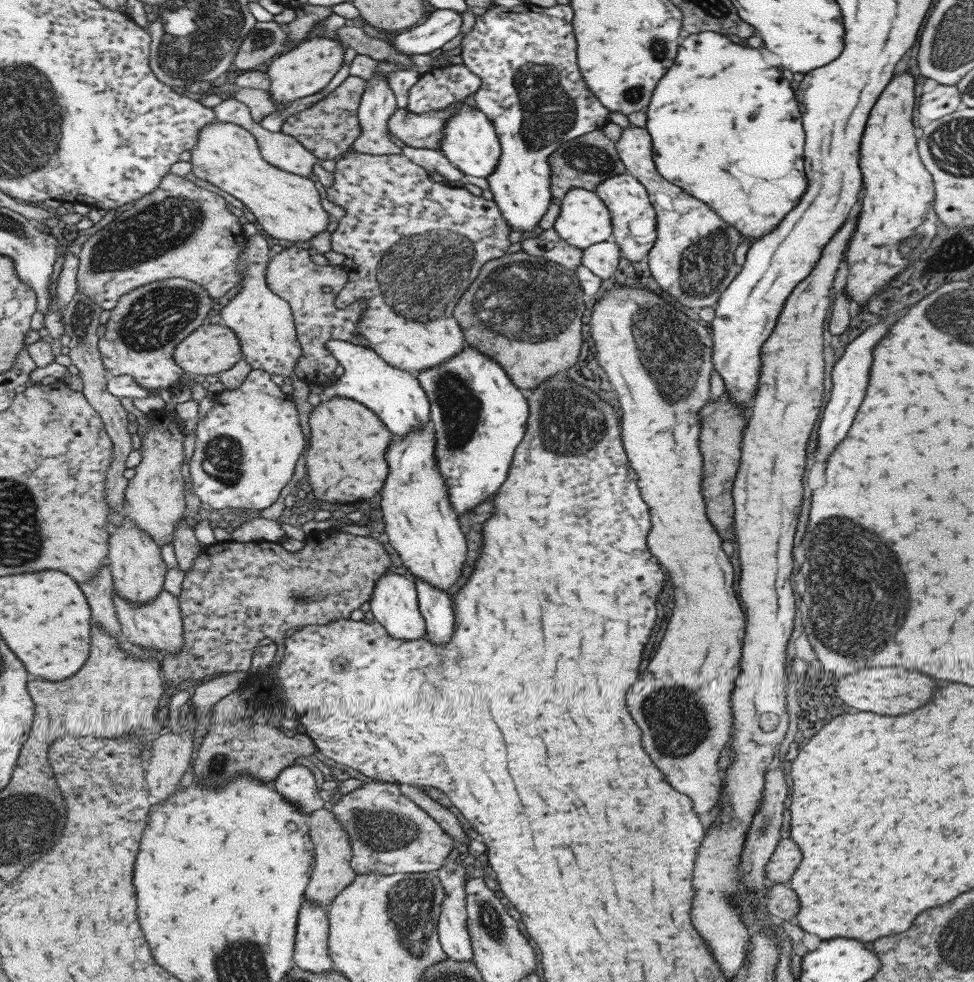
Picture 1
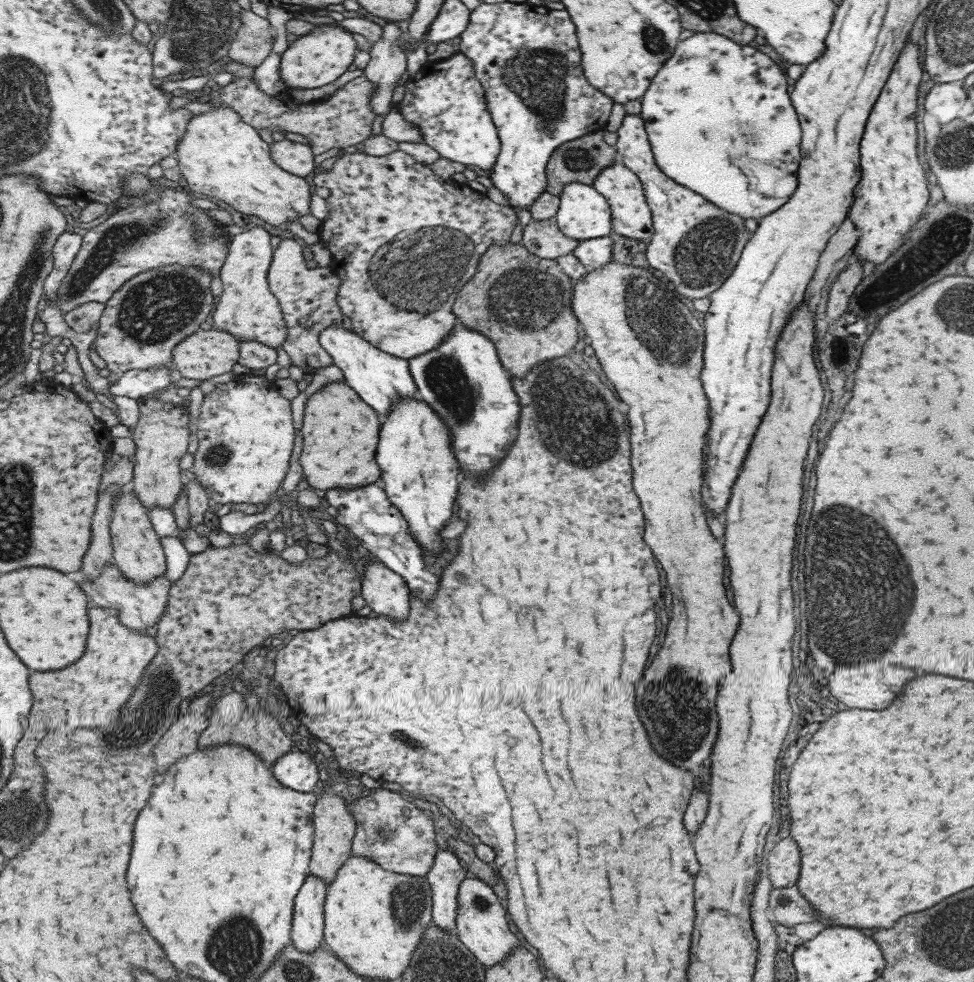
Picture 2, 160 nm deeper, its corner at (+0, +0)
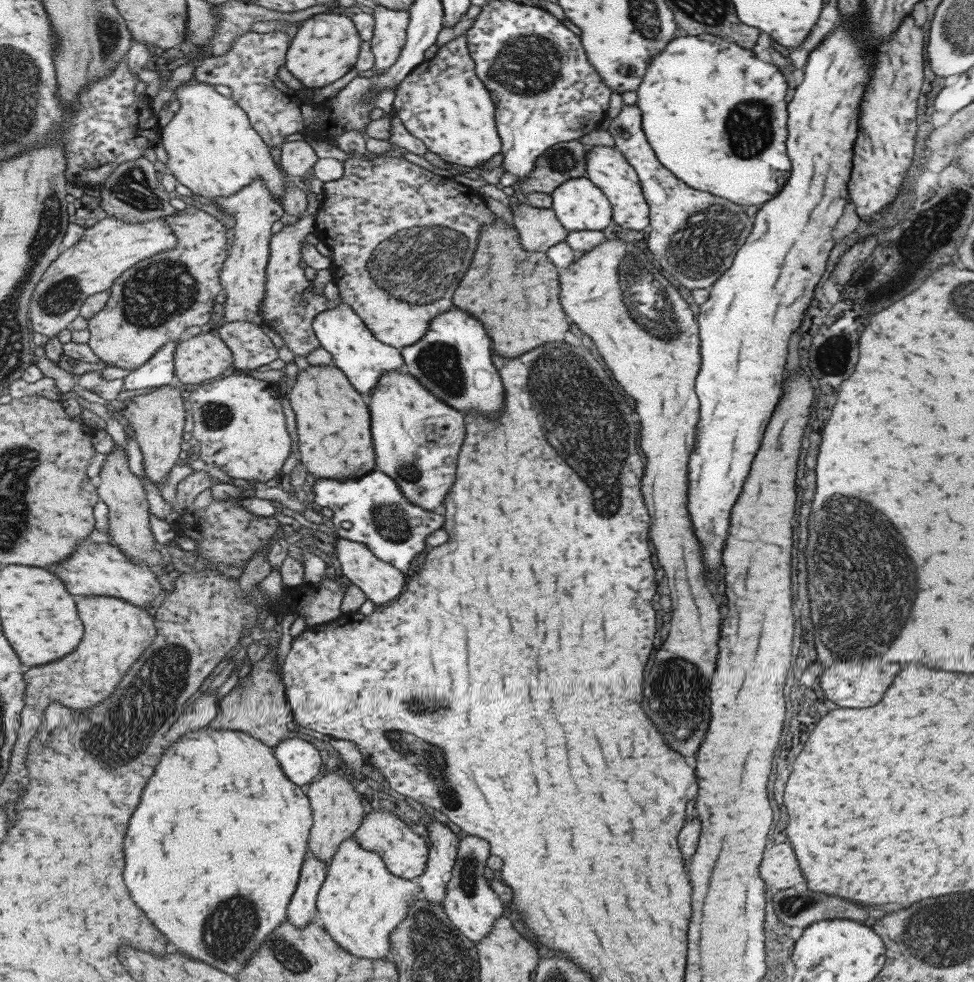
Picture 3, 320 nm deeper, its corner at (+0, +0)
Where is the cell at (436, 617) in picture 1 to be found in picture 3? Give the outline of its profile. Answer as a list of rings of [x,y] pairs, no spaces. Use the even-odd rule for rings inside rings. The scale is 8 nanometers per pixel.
[[[373,470],[357,480],[319,478],[313,484],[312,500],[333,513],[337,536],[360,542],[375,558],[398,568],[405,576],[413,571],[413,556],[423,551],[425,537],[441,528],[439,511],[425,510],[409,502],[397,483],[383,472]]]

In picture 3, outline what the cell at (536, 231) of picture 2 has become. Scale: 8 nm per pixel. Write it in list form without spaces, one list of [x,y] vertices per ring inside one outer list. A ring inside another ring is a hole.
[[[517,203],[510,208],[510,211],[512,212],[514,229],[518,232],[520,245],[526,251],[545,252],[549,247],[565,240],[567,230],[561,226],[550,208],[537,208],[525,203]]]

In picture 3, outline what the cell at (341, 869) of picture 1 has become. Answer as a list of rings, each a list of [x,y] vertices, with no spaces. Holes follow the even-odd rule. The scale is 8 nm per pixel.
[[[334,770],[321,775],[321,778],[305,788],[308,790],[309,802],[312,802],[313,815],[313,826],[308,840],[309,853],[328,865],[331,864],[331,858],[339,843],[351,837],[359,828],[367,807],[362,800],[362,795],[355,792],[351,784]]]

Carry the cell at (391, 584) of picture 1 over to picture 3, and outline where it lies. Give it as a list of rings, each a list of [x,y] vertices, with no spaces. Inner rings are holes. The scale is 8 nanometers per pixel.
[[[337,537],[333,542],[334,553],[336,554],[337,562],[341,574],[354,584],[367,600],[370,600],[375,606],[386,605],[397,598],[397,595],[404,589],[404,584],[407,576],[398,568],[391,566],[388,562],[383,562],[373,556],[373,553],[360,542],[353,542],[346,538]]]

